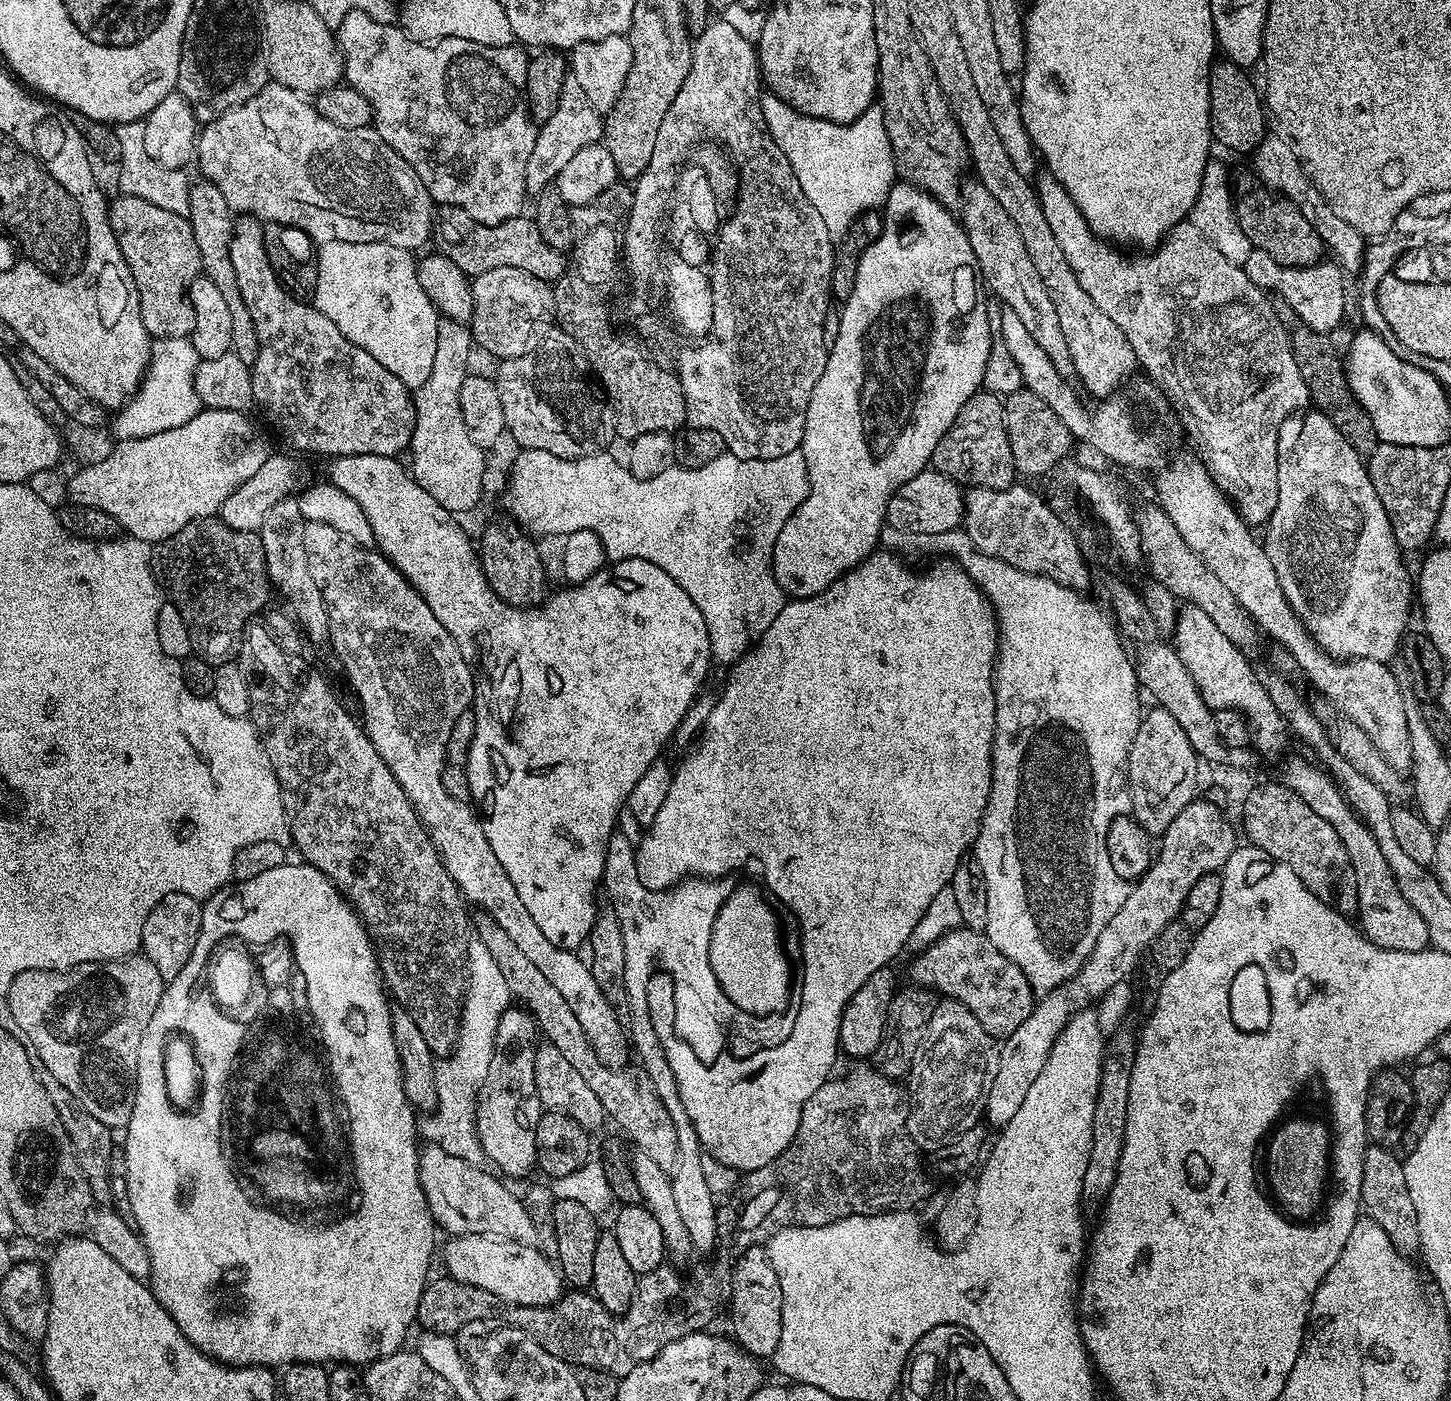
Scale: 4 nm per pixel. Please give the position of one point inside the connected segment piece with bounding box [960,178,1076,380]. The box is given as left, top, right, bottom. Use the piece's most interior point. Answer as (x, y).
(1001, 255)

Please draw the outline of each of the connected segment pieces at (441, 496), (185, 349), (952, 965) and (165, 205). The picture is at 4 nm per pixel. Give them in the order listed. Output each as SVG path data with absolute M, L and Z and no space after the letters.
M441 319L438 330L438 346L434 349L434 364L430 366L430 376L422 386L415 389L416 421L412 431L413 478L447 512L461 514L468 512L480 500L484 488L485 449L474 442L467 433L463 421L459 391L464 377L469 375L468 355L474 349L472 333L461 321Z
M156 338L152 340L152 358L146 369L146 375L131 396L128 403L115 413L110 428L120 428L116 440L140 439L148 435L162 434L184 426L200 413L202 405L194 378L200 365L200 355L194 350L188 338Z
M961 926L952 932L946 932L944 936L927 945L923 950L925 952L916 960L917 974L925 976L928 980L938 980L944 990L943 995L965 1004L982 1022L991 1036L1005 1038L1012 1031L1017 1030L1026 1018L1029 1018L1034 1003L1034 989L1028 975L1015 962L1004 956L998 950L998 946L994 946L992 939L983 931Z
M144 123L135 124L115 124L113 125L118 142L122 145L122 158L116 165L116 184L117 191L123 196L144 198L152 202L154 206L159 206L164 210L170 210L179 216L189 215L190 208L190 189L192 179L190 180L185 169L168 168L158 163L155 158L150 156L144 144L144 135L146 130Z

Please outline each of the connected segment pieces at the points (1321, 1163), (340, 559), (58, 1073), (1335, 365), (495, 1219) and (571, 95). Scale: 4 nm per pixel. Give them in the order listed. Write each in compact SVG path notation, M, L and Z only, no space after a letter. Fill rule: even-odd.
M1308 1116L1287 1120L1271 1133L1267 1141L1267 1187L1270 1192L1272 1187L1271 1195L1275 1203L1289 1217L1312 1218L1321 1211L1322 1201L1326 1196L1326 1185L1330 1180L1330 1128L1323 1119L1311 1120Z
M313 520L304 525L304 545L306 562L310 562L310 578L314 578L320 587L326 618L330 622L331 651L336 651L336 656L364 707L363 727L372 739L376 753L388 764L388 769L415 808L432 845L440 853L440 862L444 869L460 887L460 895L465 901L469 905L477 904L478 907L485 908L490 919L499 928L506 930L506 935L514 942L514 946L518 946L518 950L522 950L522 954L526 954L526 958L530 958L530 962L534 962L534 966L538 966L538 970L546 974L547 980L555 986L558 994L566 998L570 1010L574 1010L574 1018L578 1018L582 1030L586 1030L586 1038L590 1038L594 1054L598 1054L601 1062L611 1068L624 1068L628 1056L630 1060L630 1037L625 1025L616 1017L610 1002L606 1002L606 994L598 990L598 982L594 982L591 967L583 959L580 961L575 951L554 946L554 942L549 942L546 934L538 930L533 916L527 912L526 906L522 906L522 898L518 898L514 882L506 878L502 862L494 858L494 850L490 850L490 842L486 842L484 826L477 813L467 803L460 803L448 796L443 785L446 756L442 750L448 747L448 737L452 735L456 719L465 715L472 703L472 669L462 658L454 638L446 634L446 626L442 626L442 622L434 618L430 606L426 606L416 589L379 551L363 544L355 544L338 530L334 530L334 526Z
M133 954L123 960L79 964L63 970L26 970L14 978L6 1003L16 1023L15 1031L30 1045L43 1071L54 1074L57 1082L70 1090L81 1107L98 1118L98 1122L113 1130L124 1130L130 1122L136 1097L138 1046L142 1046L142 1034L146 1034L154 1010L162 1002L165 987L166 981L158 974L158 966L143 954Z
M1299 325L1291 331L1289 340L1294 354L1295 365L1306 382L1309 395L1315 407L1330 418L1338 432L1346 438L1347 442L1354 446L1356 452L1363 456L1369 456L1380 443L1376 435L1373 423L1364 408L1356 400L1356 396L1350 390L1348 375L1344 371L1343 359L1338 356L1337 347L1328 334L1312 331L1310 328Z
M429 1142L420 1148L418 1170L432 1218L443 1231L445 1228L452 1236L482 1234L499 1236L502 1240L535 1241L536 1228L531 1214L524 1209L525 1201L515 1197L511 1187L491 1171L483 1172L481 1165L448 1154L439 1145Z
M571 74L565 75L562 92L558 94L558 104L554 106L554 114L544 124L539 125L534 150L526 166L524 187L529 193L538 194L555 181L556 176L566 164L582 148L582 146L599 141L604 135L602 114L590 106L590 98L582 91L582 86Z

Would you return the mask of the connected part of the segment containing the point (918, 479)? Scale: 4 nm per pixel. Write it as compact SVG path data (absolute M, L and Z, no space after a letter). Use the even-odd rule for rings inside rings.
M929 466L914 474L890 498L888 503L887 527L897 528L903 534L933 536L943 532L955 532L965 519L965 489L951 480L945 472L938 472Z

